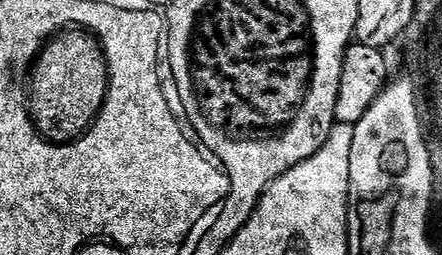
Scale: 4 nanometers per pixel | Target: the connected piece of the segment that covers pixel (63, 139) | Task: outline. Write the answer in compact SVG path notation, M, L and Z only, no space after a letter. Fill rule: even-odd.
M69 31L42 48L34 62L29 93L30 120L50 144L70 144L86 131L101 111L109 89L109 70L100 42L91 34ZM75 123L66 132L64 127Z

